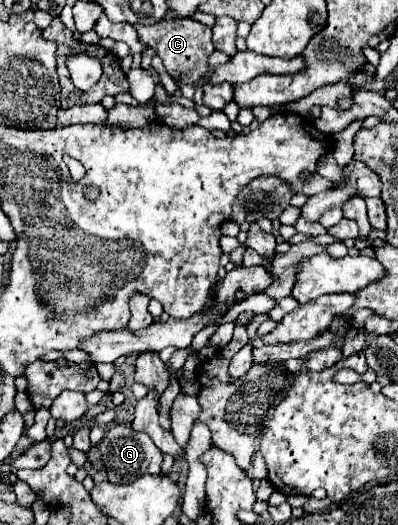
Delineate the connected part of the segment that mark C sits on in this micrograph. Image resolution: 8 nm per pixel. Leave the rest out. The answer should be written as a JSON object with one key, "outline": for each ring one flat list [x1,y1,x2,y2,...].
{"outline":[[165,18,153,26,135,26,135,28,141,36,141,42,145,42,157,52,157,56,163,60,165,70,177,84,197,84,209,76,211,68,207,60,209,54,215,50,215,46,211,42,211,28,207,28,205,24,193,18,181,18,181,20]]}

